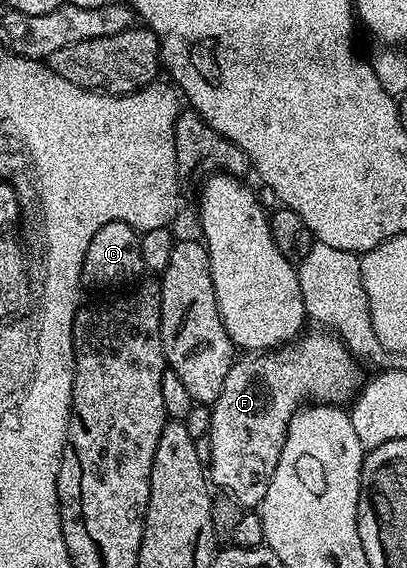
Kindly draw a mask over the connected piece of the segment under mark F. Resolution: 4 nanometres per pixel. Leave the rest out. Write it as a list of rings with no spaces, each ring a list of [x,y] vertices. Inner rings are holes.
[[[307,331],[289,346],[246,354],[243,360],[242,357],[235,359],[228,370],[228,378],[224,378],[220,398],[216,398],[210,408],[208,435],[212,456],[208,476],[215,489],[233,496],[243,509],[254,510],[261,505],[266,481],[276,470],[288,428],[299,407],[309,404],[346,406],[363,387],[359,361],[344,341],[332,331],[316,331]]]

